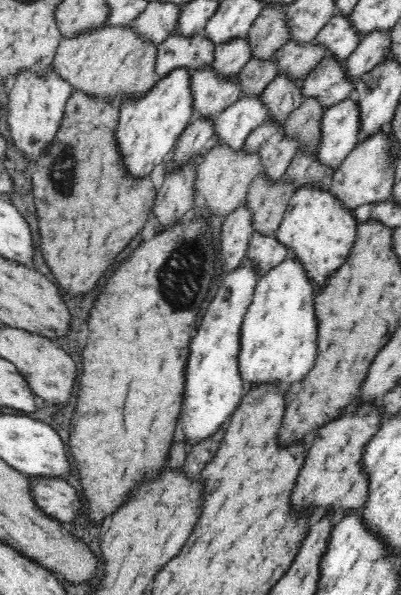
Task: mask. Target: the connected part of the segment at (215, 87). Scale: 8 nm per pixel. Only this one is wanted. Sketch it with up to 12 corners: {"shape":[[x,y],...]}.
{"shape":[[193,72],[193,116],[215,120],[242,97],[239,79]]}

